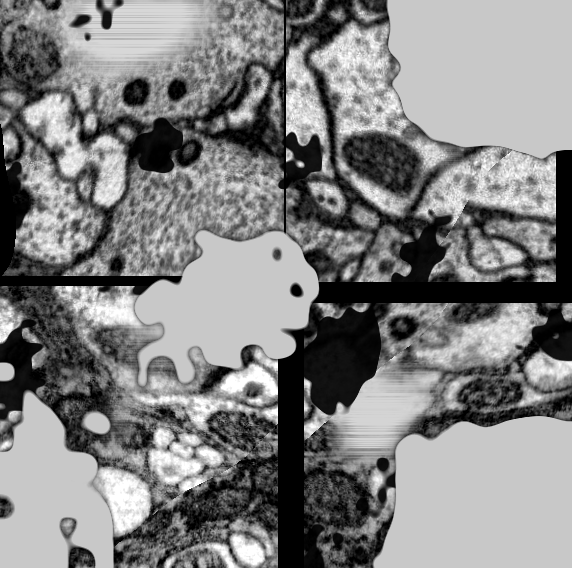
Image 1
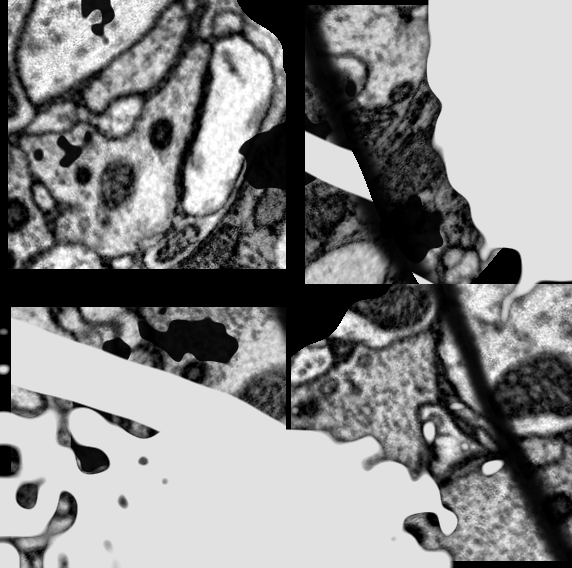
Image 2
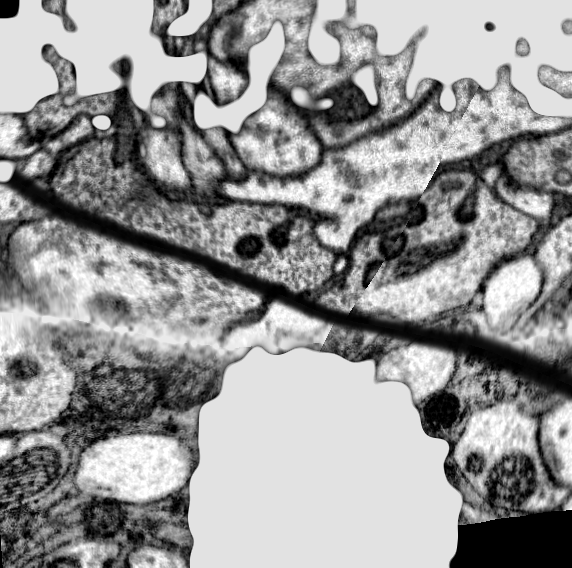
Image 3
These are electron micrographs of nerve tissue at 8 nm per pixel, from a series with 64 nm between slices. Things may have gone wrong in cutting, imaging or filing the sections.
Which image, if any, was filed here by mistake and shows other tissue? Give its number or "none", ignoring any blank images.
none

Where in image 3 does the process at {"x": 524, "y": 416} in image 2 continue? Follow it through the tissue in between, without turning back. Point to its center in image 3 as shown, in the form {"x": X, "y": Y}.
{"x": 367, "y": 38}

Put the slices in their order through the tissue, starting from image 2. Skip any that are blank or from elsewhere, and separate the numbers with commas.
2, 1, 3

